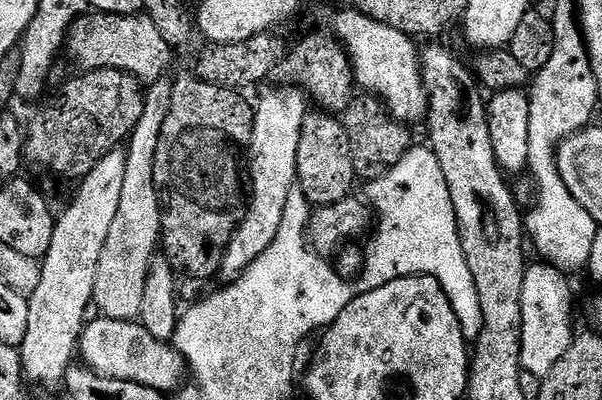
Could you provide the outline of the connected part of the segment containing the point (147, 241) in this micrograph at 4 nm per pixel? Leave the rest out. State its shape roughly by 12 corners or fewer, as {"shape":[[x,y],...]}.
{"shape":[[170,85],[145,92],[128,138],[124,190],[92,303],[107,319],[141,313],[160,247],[154,158]]}

